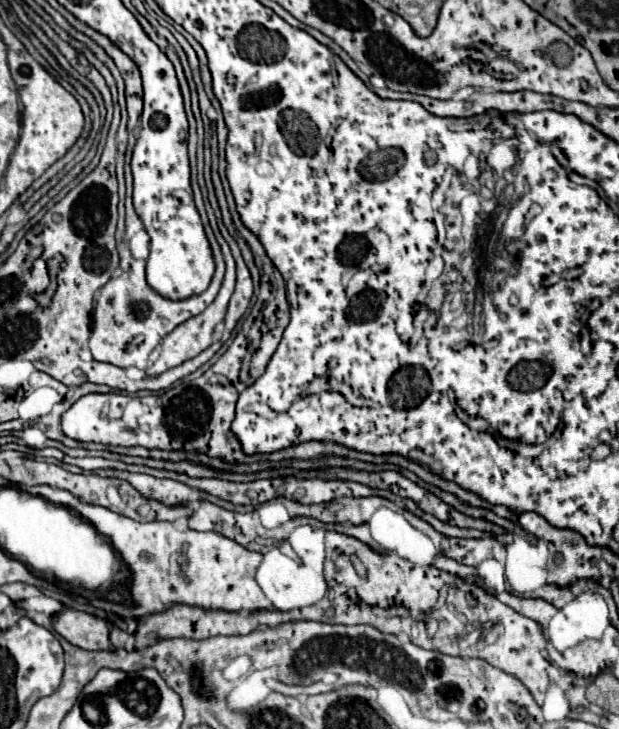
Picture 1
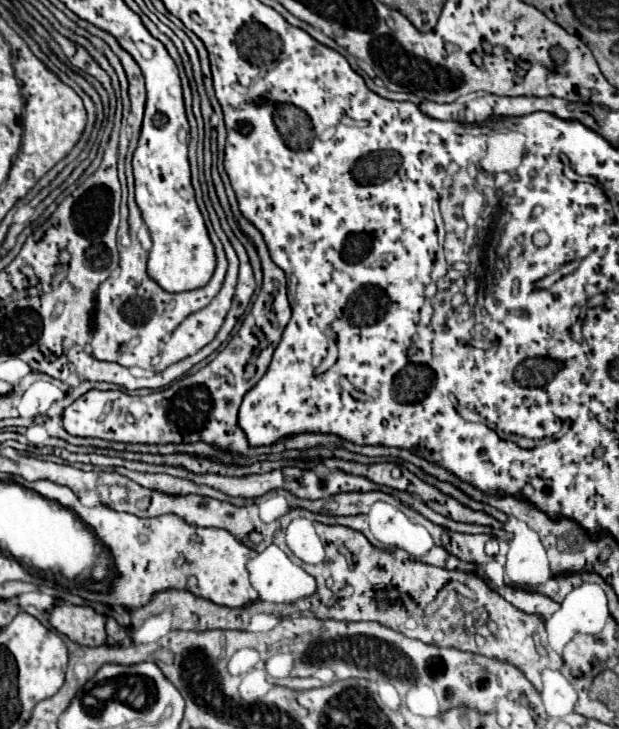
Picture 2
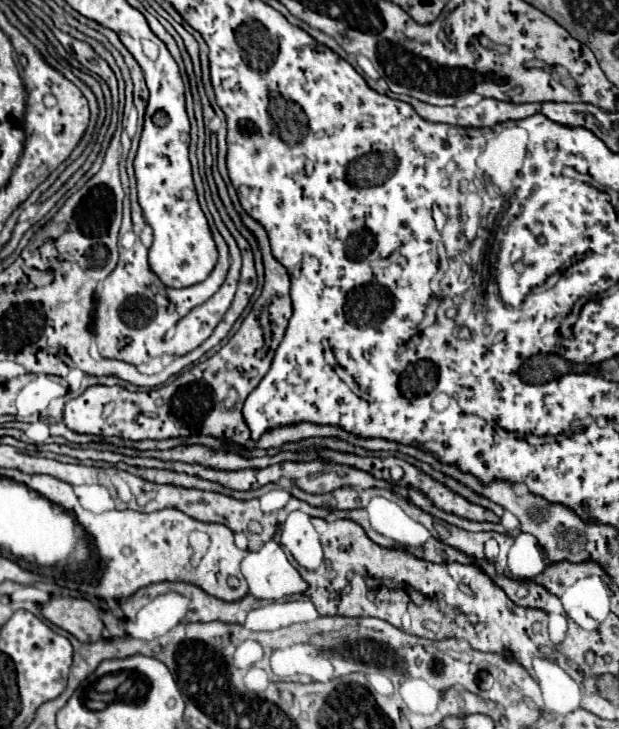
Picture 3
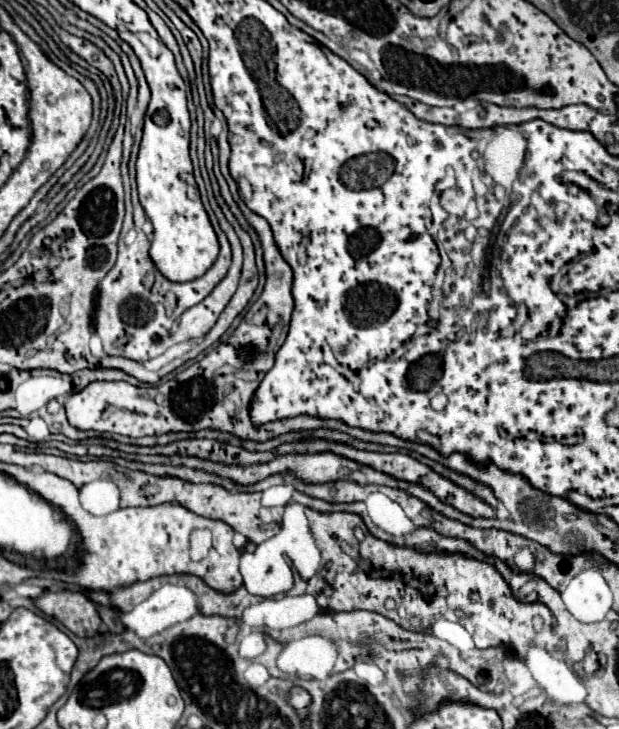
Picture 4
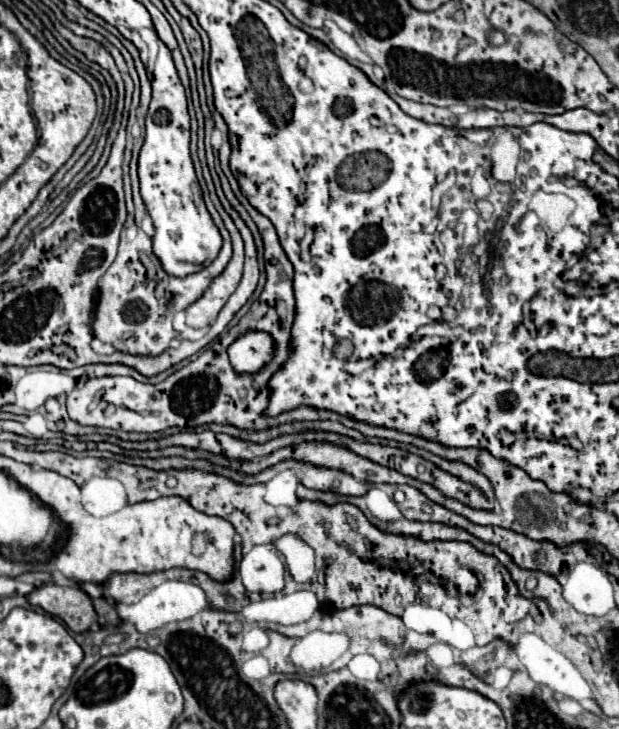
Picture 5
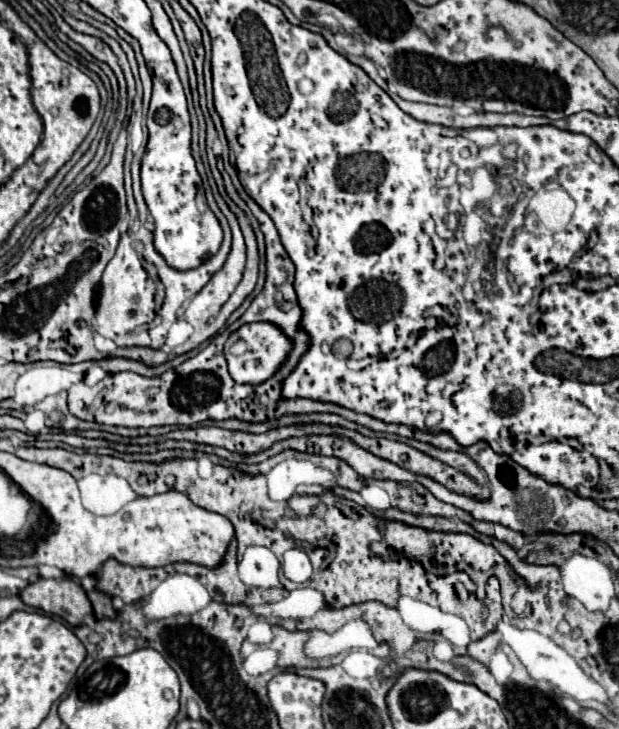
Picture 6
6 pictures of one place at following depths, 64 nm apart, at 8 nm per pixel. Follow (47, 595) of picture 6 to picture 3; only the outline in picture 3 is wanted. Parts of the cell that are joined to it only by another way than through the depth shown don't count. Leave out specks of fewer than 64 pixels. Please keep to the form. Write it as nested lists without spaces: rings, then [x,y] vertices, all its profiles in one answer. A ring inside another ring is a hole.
[[[50,596],[46,604],[40,604],[40,612],[46,620],[64,628],[80,642],[98,642],[102,638],[104,624],[100,612],[86,598]]]

